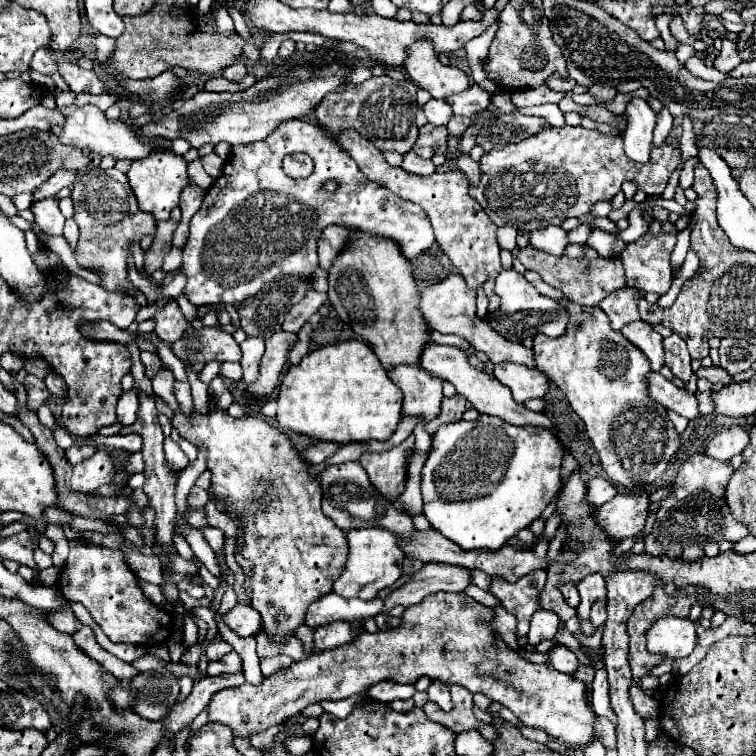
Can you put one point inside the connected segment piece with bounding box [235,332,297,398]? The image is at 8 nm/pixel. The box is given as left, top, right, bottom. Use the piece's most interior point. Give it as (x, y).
(275, 356)

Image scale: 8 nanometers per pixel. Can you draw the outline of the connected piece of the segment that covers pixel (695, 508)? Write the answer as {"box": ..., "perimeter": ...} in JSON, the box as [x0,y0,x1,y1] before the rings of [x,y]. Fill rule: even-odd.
{"box":[643,454,749,558],"perimeter":[[[691,454],[681,464],[673,484],[669,486],[671,496],[659,502],[653,530],[643,540],[645,544],[643,552],[651,556],[665,554],[669,558],[681,558],[681,552],[689,542],[705,546],[707,542],[723,542],[723,540],[735,542],[747,536],[749,532],[741,522],[735,522],[735,518],[727,518],[727,504],[723,498],[723,490],[727,488],[731,474],[733,468],[729,466],[729,460],[719,462],[705,454]]]}

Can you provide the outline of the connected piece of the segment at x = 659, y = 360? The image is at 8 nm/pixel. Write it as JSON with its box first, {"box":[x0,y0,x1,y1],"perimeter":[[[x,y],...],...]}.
{"box":[621,320,663,372],"perimeter":[[[643,320],[631,322],[621,330],[621,334],[649,358],[651,370],[659,372],[663,368],[663,338],[653,330],[651,324]]]}

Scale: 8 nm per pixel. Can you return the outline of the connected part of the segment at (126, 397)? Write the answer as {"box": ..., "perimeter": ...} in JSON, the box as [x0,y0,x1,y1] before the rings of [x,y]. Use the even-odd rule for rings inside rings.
{"box":[97,383,139,436],"perimeter":[[[137,383],[131,390],[123,392],[116,406],[116,422],[111,426],[101,428],[97,433],[103,436],[115,435],[119,433],[121,427],[135,422],[139,408],[138,393]]]}

